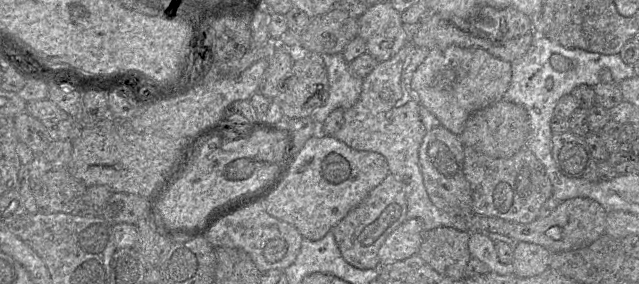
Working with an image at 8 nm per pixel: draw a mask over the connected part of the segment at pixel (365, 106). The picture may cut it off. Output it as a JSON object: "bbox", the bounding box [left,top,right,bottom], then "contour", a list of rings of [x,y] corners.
{"bbox":[333,42,476,233],"contour":[[[408,42],[393,57],[378,63],[363,79],[358,101],[345,110],[344,124],[333,137],[357,151],[377,152],[386,158],[390,173],[404,184],[407,219],[421,220],[425,232],[437,227],[451,227],[472,233],[476,231],[468,227],[465,218],[444,212],[432,203],[423,181],[419,148],[427,130],[420,118],[419,95],[411,88],[411,81],[429,51]]]}

